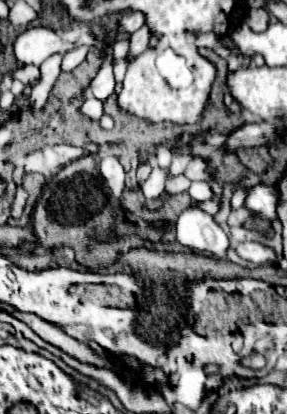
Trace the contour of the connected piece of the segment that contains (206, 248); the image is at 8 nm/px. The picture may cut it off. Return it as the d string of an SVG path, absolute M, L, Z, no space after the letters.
M194 204L178 216L176 240L182 246L188 246L196 252L212 252L218 258L224 258L228 250L228 236L224 230L210 214Z

